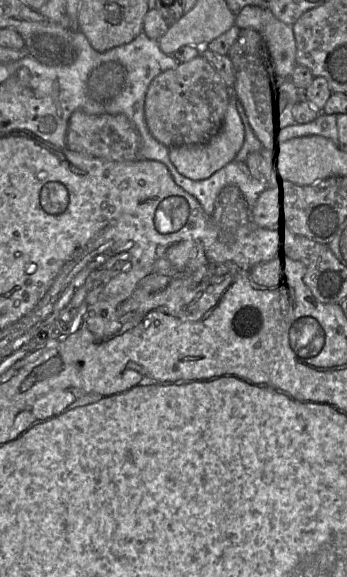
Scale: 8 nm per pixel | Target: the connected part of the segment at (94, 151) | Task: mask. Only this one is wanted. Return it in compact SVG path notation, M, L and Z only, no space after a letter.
M75 111L68 122L66 148L99 159L132 162L137 161L140 136L134 124L123 114L94 115Z

